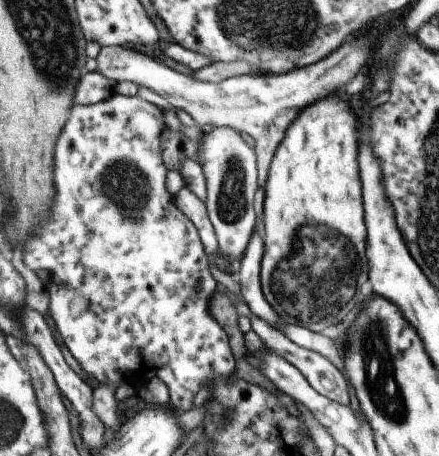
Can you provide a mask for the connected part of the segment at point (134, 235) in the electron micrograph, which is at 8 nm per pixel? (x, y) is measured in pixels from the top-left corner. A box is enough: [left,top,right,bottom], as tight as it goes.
[23,93,237,413]

